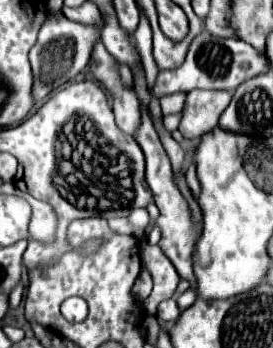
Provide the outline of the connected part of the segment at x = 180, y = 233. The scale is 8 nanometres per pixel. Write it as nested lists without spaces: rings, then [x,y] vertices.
[[[141,104],[141,114],[143,114],[143,126],[139,126],[139,134],[135,134],[135,140],[137,144],[141,146],[143,154],[145,154],[145,164],[147,164],[147,184],[149,188],[153,190],[153,198],[155,198],[155,204],[159,208],[159,218],[157,218],[157,226],[161,228],[161,250],[165,252],[165,256],[173,262],[173,266],[177,268],[179,276],[189,280],[191,288],[195,290],[195,274],[193,274],[193,250],[195,250],[195,244],[201,236],[201,224],[199,222],[193,222],[193,216],[191,216],[191,210],[189,210],[189,204],[187,200],[181,196],[179,188],[175,188],[175,182],[173,182],[173,172],[171,172],[171,162],[163,150],[163,144],[159,142],[159,134],[155,132],[153,128],[153,122],[151,122],[151,116],[147,112],[147,108]]]

